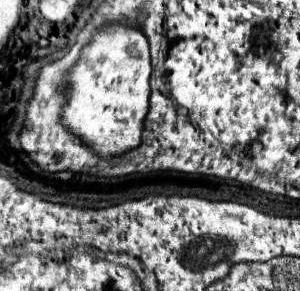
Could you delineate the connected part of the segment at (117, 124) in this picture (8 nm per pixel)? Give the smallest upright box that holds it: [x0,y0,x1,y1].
[62,23,150,157]

